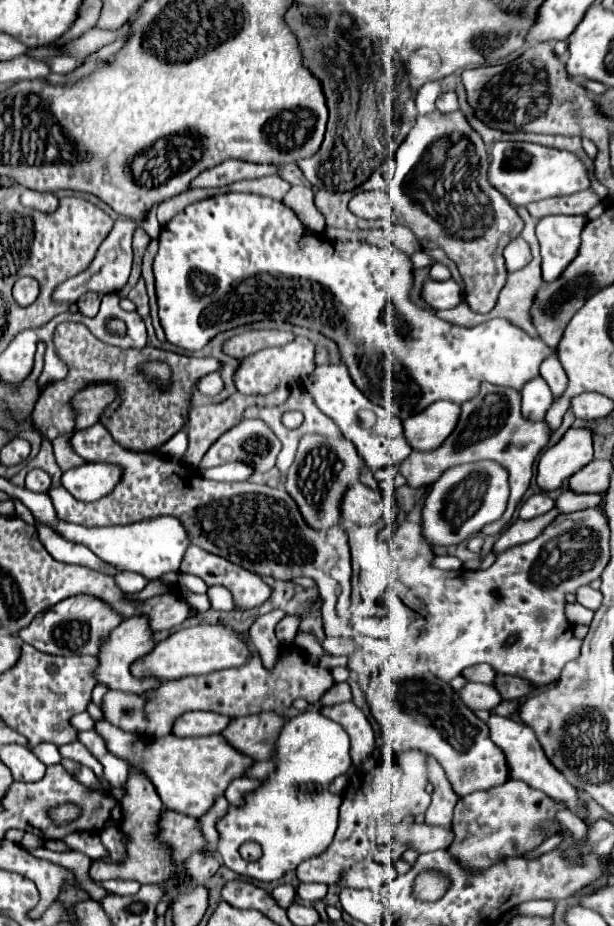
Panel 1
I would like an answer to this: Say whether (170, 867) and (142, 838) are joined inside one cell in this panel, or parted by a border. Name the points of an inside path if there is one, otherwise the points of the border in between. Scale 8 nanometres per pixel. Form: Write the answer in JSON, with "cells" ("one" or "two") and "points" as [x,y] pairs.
{"cells":"one","points":[[154,857]]}

